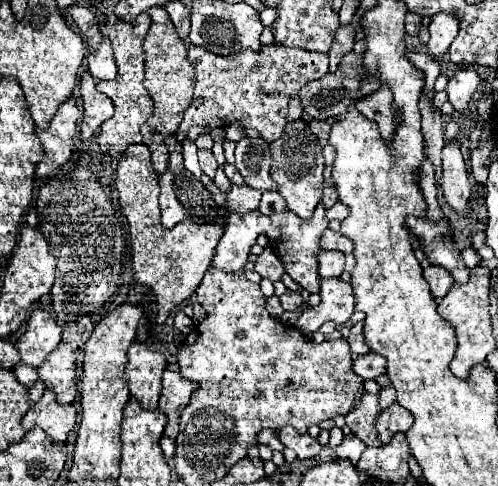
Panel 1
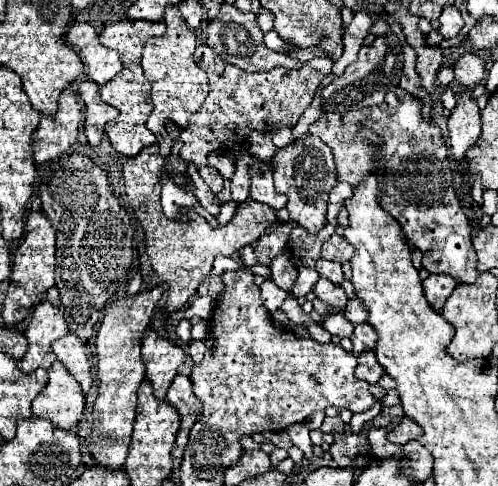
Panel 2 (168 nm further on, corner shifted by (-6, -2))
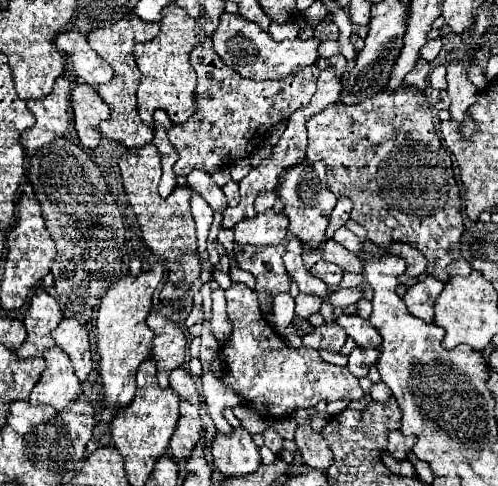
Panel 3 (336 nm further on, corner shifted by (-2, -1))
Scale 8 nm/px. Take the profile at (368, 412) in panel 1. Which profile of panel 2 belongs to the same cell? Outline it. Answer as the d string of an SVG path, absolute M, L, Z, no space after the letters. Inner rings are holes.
M371 422L367 424L367 440L377 458L389 458L389 456L399 458L399 454L401 454L401 446L395 446L387 440L387 430L375 428L375 426L371 426Z

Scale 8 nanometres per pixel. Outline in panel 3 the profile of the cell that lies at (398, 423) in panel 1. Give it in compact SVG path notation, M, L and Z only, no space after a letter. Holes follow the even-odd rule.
M391 431L389 433L389 453L391 453L391 457L395 457L397 461L403 461L407 457L407 453L411 453L415 441L417 441L415 435L407 437L401 431Z

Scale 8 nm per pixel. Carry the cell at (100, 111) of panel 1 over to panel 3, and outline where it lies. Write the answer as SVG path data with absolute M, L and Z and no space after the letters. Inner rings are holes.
M77 85L71 93L75 129L83 147L95 149L101 140L99 123L109 119L109 109L91 85Z

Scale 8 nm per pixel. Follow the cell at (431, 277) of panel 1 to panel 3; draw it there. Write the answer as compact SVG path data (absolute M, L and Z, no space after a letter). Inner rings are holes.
M427 277L425 281L413 285L405 293L405 303L411 315L423 319L425 323L433 321L433 303L439 297L443 283L435 277Z

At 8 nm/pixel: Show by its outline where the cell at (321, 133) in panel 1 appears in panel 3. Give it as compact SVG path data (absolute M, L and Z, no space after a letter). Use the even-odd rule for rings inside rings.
M399 87L395 93L377 93L357 105L333 103L307 121L309 145L307 159L325 161L327 187L337 197L351 197L351 219L365 225L367 239L377 247L391 243L407 243L427 257L427 273L437 281L449 281L455 275L467 277L471 265L459 253L459 237L463 235L459 185L453 177L451 157L435 133L431 107L417 87Z

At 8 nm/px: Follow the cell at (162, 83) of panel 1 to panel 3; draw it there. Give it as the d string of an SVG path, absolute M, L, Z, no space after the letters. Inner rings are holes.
M175 3L163 9L159 35L153 41L135 45L133 57L141 71L141 85L137 89L137 111L147 125L153 125L155 109L165 109L173 123L183 123L193 115L195 85L197 85L197 75L189 63L189 53L193 45L197 45L195 19L191 19L187 11Z

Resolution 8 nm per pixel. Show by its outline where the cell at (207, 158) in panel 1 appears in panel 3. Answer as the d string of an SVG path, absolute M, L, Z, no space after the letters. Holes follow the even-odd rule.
M193 171L193 173L189 173L187 177L187 185L195 191L195 193L199 193L207 203L209 203L209 207L217 213L217 211L225 211L227 209L227 197L223 195L223 191L221 191L221 187L211 179L211 175L209 173L205 173L205 171Z

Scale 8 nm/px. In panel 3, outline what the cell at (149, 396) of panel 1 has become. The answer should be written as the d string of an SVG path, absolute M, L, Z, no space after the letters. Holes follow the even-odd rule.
M151 311L147 325L153 329L153 359L157 361L157 379L161 387L169 387L169 373L185 361L185 335L179 325Z

